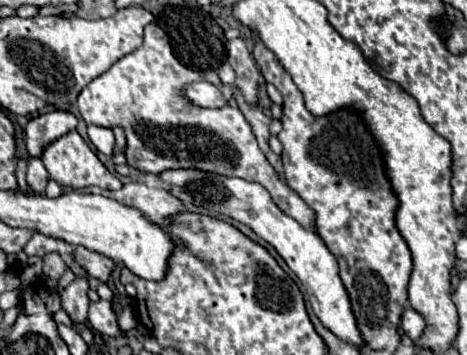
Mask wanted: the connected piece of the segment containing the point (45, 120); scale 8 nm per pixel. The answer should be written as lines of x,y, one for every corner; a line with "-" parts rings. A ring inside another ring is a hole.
51,111
37,119
31,119
25,127
25,141
29,157
41,157
45,151
45,145
49,141
55,141
57,137
63,137
65,133
73,131
77,127
75,115
67,111

